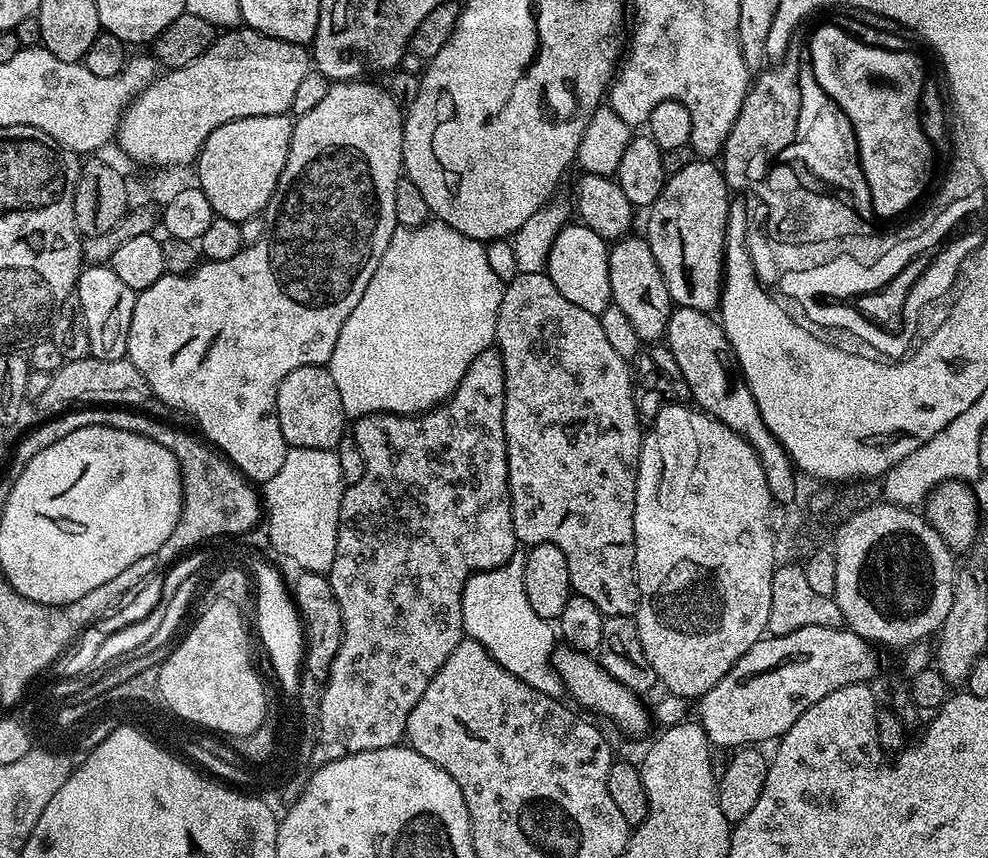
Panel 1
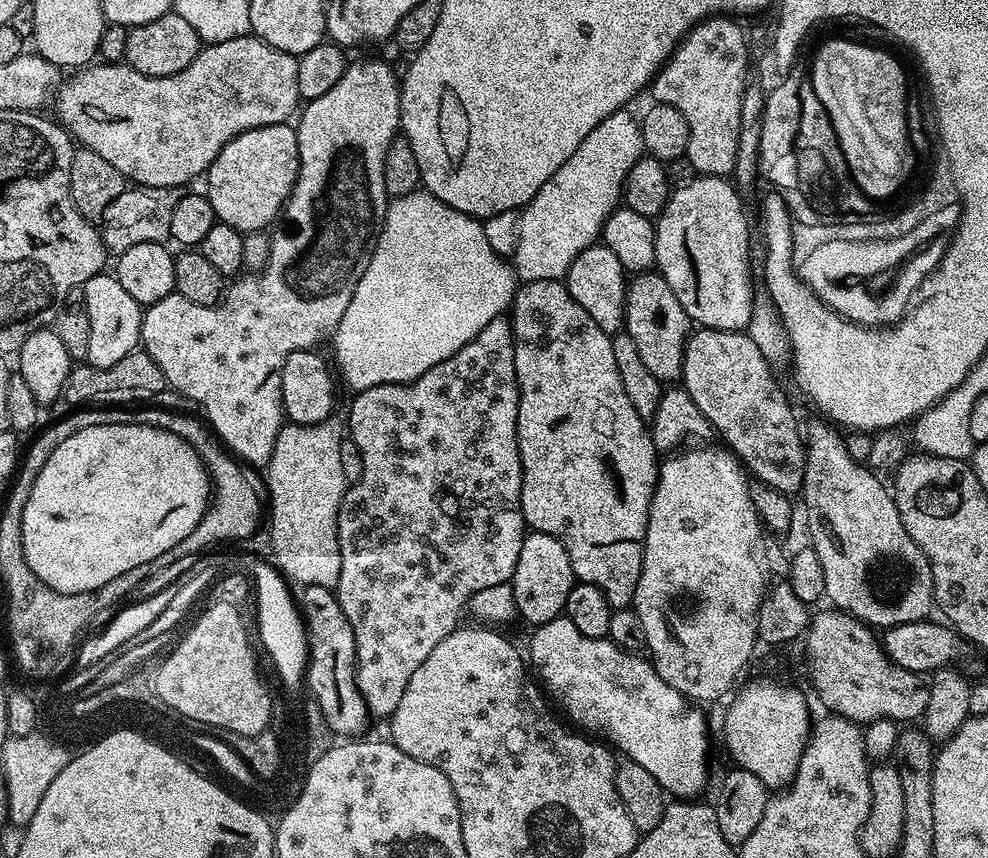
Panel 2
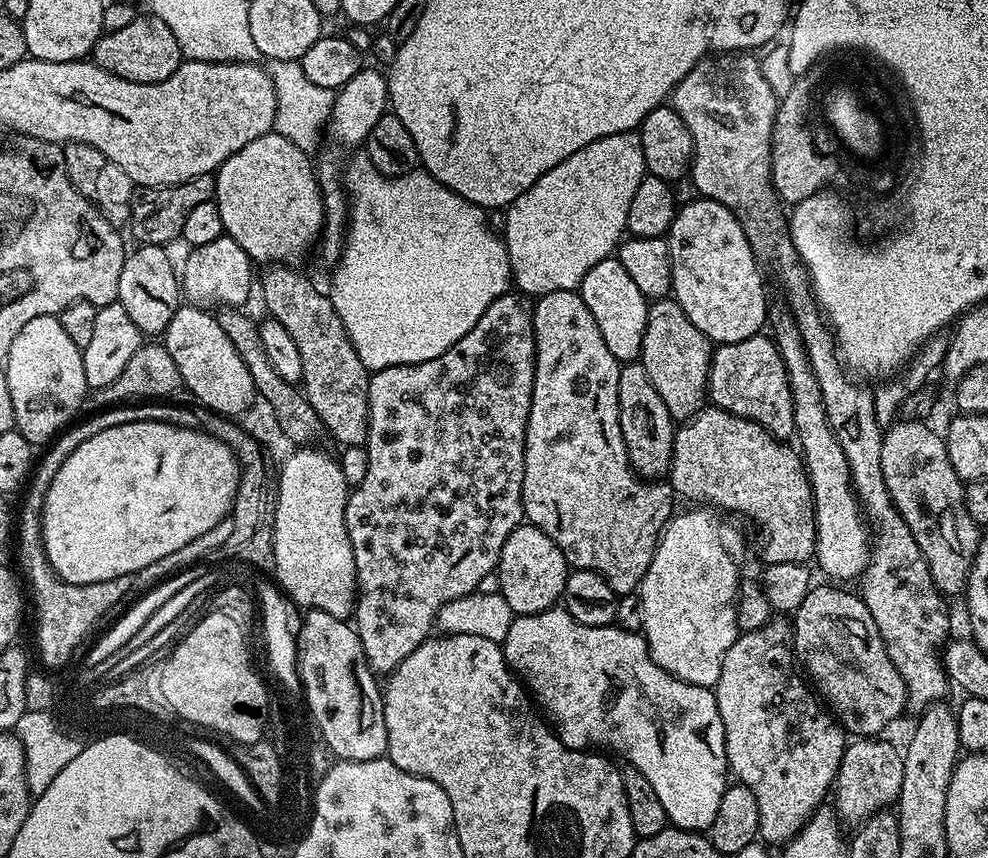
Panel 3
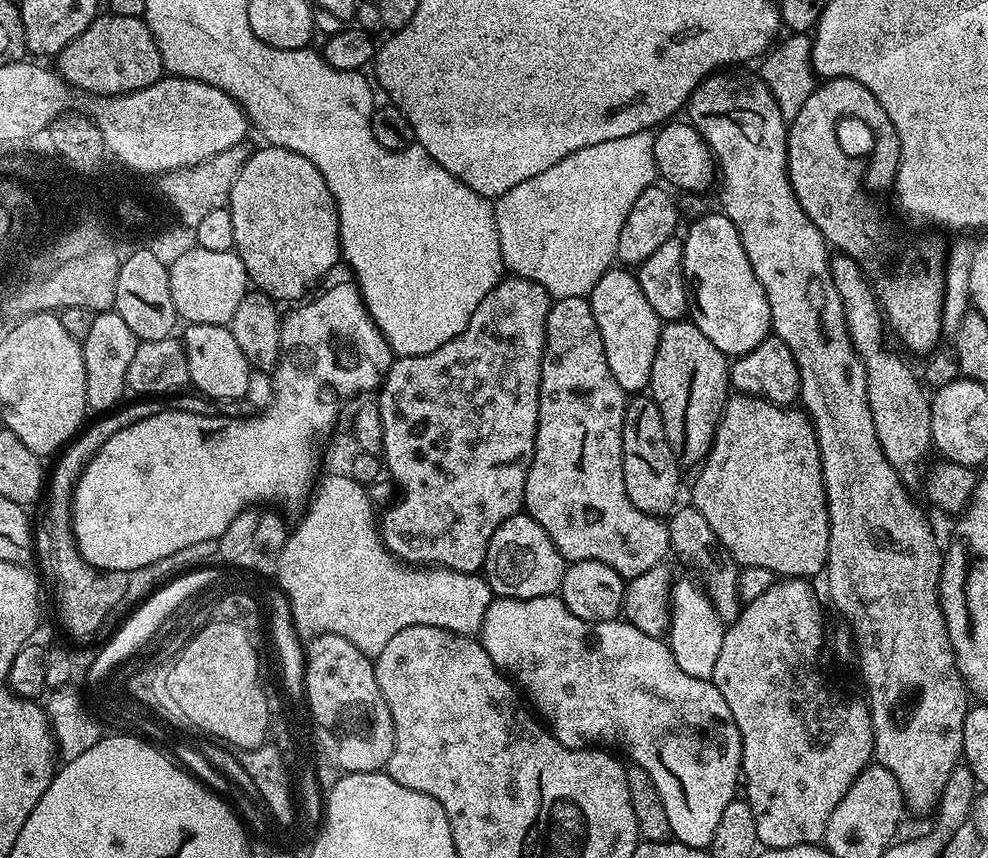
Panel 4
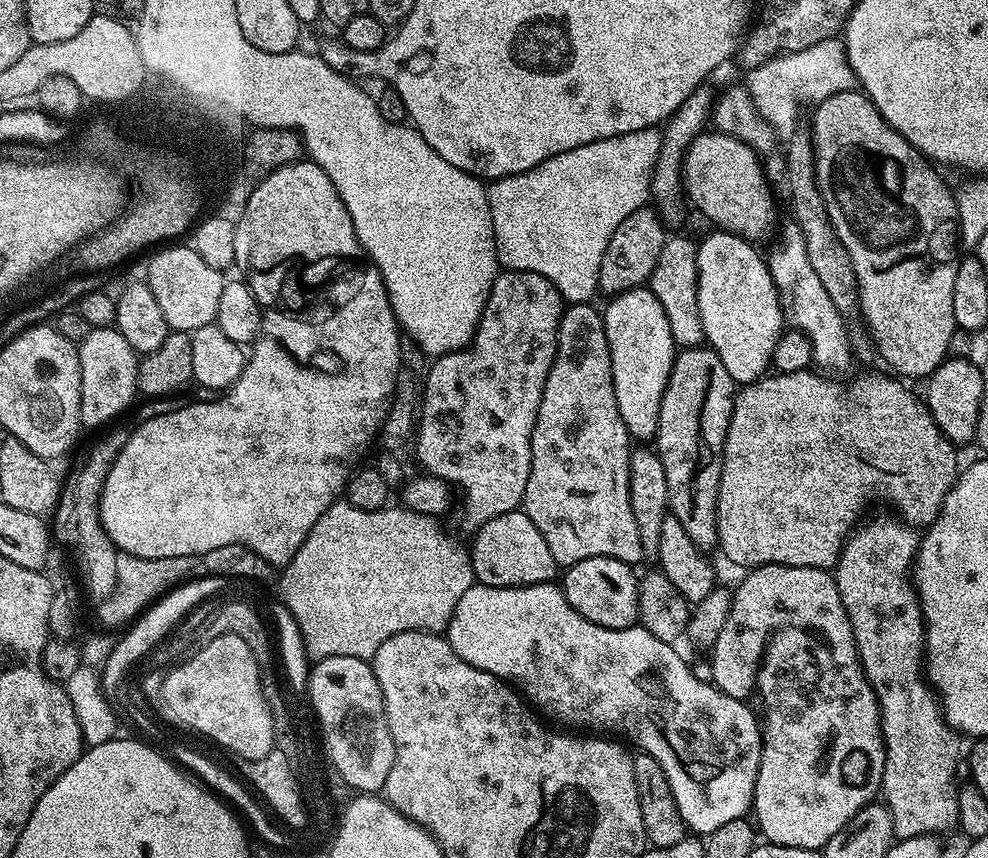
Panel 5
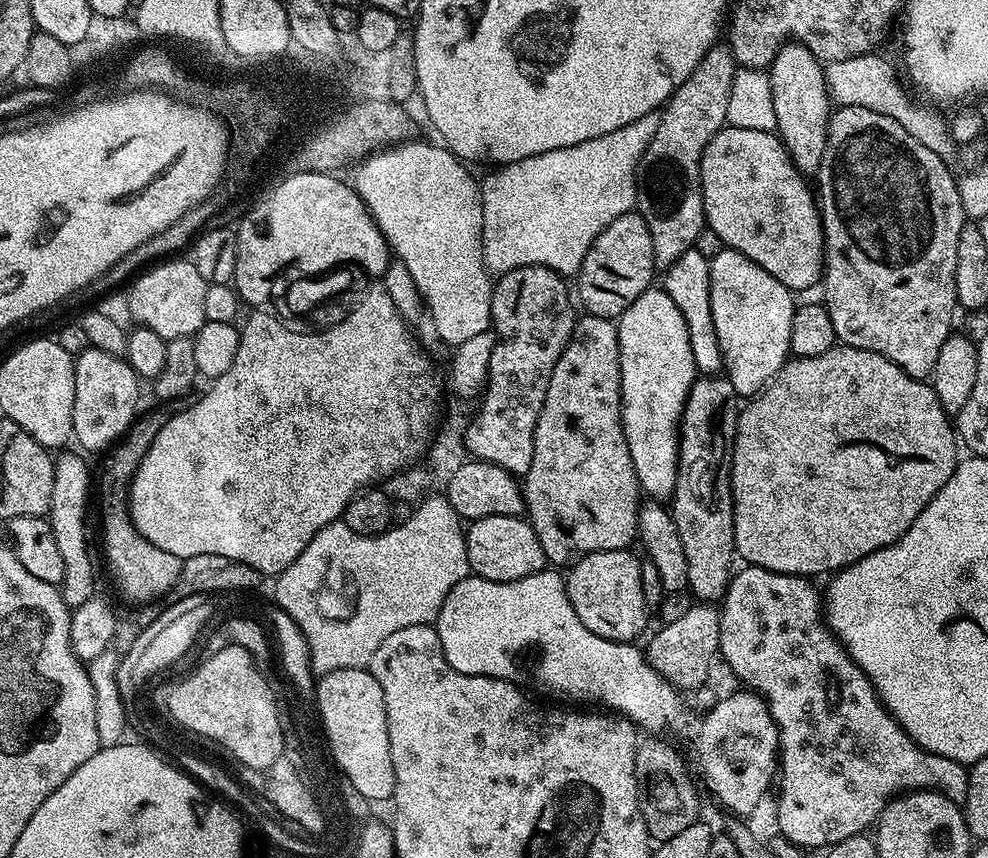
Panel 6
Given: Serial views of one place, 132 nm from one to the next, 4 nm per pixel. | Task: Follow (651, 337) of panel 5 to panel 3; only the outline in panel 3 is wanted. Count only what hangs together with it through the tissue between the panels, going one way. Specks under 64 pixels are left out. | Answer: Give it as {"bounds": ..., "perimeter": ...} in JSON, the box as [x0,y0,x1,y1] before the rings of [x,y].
{"bounds":[578,258,650,362],"perimeter":[[[618,258],[598,262],[598,266],[593,266],[590,274],[582,278],[578,291],[590,314],[594,314],[594,322],[598,322],[598,330],[602,330],[602,338],[610,354],[614,354],[614,358],[621,362],[639,361],[650,301],[642,294],[642,290],[638,290],[630,274],[626,274],[626,266],[622,266]]]}

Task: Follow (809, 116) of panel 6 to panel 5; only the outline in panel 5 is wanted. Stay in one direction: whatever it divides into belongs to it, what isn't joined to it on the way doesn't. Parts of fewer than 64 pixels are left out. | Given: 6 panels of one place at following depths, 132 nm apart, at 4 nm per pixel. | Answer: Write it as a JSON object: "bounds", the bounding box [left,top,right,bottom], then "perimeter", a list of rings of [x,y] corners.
{"bounds":[784,130,860,322],"perimeter":[[[797,130],[791,140],[787,141],[786,148],[784,168],[788,174],[788,194],[792,198],[794,222],[799,225],[806,242],[806,258],[810,258],[814,274],[818,274],[826,294],[830,294],[830,302],[838,306],[838,314],[842,314],[844,321],[852,322],[852,319],[860,316],[860,296],[856,293],[854,264],[850,262],[846,246],[842,246],[842,238],[838,238],[838,230],[834,230],[830,222],[830,214],[826,214],[826,202],[822,202],[816,181],[816,159],[811,135],[807,131]]]}

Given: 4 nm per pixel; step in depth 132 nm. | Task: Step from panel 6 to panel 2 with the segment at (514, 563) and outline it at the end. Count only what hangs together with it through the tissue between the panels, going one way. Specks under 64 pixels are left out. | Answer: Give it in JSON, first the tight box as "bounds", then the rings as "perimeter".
{"bounds":[511,531,577,626],"perimeter":[[[529,531],[522,542],[522,550],[518,554],[518,566],[514,566],[511,581],[516,603],[516,615],[529,626],[545,624],[562,615],[566,606],[566,598],[570,598],[570,590],[577,583],[572,573],[570,558],[558,542],[550,534]]]}

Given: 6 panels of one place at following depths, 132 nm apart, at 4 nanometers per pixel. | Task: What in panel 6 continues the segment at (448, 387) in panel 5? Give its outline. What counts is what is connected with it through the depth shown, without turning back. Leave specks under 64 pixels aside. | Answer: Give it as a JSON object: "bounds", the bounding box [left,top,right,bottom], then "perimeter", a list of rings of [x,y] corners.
{"bounds":[465,266,578,478],"perimeter":[[[522,266],[503,273],[492,290],[492,328],[497,341],[490,355],[487,384],[478,400],[480,413],[475,413],[465,442],[475,459],[497,464],[517,478],[523,478],[530,470],[530,458],[534,458],[534,430],[546,398],[546,386],[550,386],[550,374],[554,374],[554,366],[570,342],[578,319],[577,313],[572,313],[569,285],[567,288],[564,284],[567,284],[565,277],[554,270]]]}

